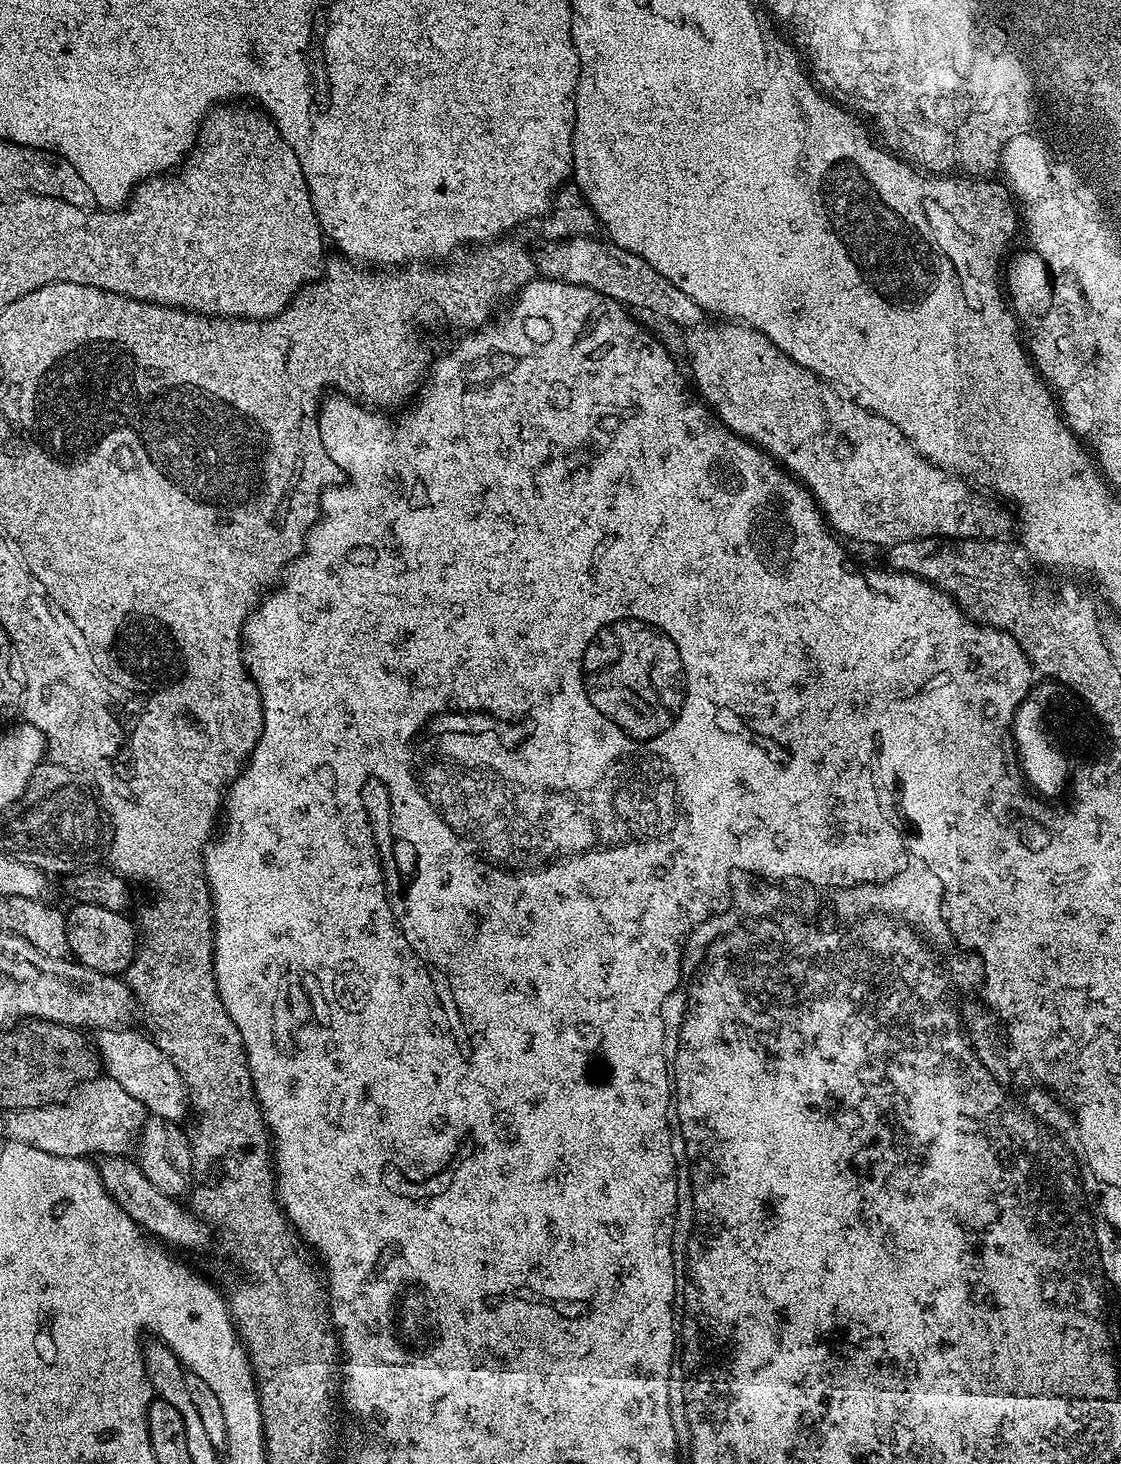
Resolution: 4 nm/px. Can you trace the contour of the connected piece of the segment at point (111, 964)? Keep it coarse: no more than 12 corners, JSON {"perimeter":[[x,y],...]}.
{"perimeter":[[97,904],[67,909],[68,951],[107,976],[127,973],[138,928]]}

